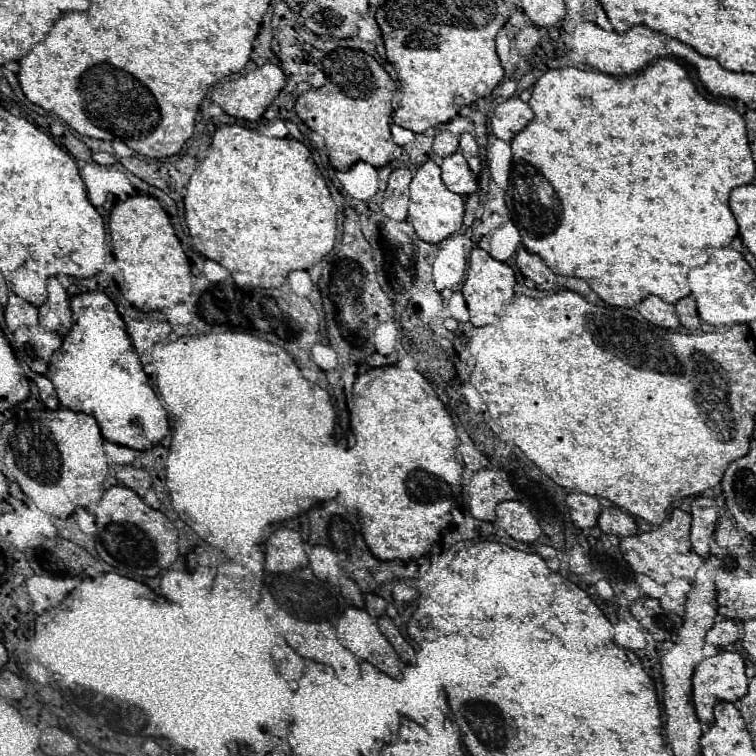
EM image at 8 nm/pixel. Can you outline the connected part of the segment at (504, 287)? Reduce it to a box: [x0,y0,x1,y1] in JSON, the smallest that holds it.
[461,249,517,327]

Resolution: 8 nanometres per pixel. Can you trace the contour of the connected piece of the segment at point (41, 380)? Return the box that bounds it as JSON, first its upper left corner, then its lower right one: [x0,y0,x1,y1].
[37,375,61,409]

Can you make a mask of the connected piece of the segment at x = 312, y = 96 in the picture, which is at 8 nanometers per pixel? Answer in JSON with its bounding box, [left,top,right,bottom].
[297,49,409,169]

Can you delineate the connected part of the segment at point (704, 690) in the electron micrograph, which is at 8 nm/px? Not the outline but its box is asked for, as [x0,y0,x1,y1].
[693,642,750,723]

